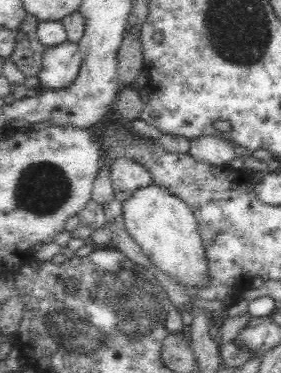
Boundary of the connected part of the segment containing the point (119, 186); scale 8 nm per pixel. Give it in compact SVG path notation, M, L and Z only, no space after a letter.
M129 156L113 158L108 165L108 172L115 198L121 203L138 187L153 182L149 168Z

